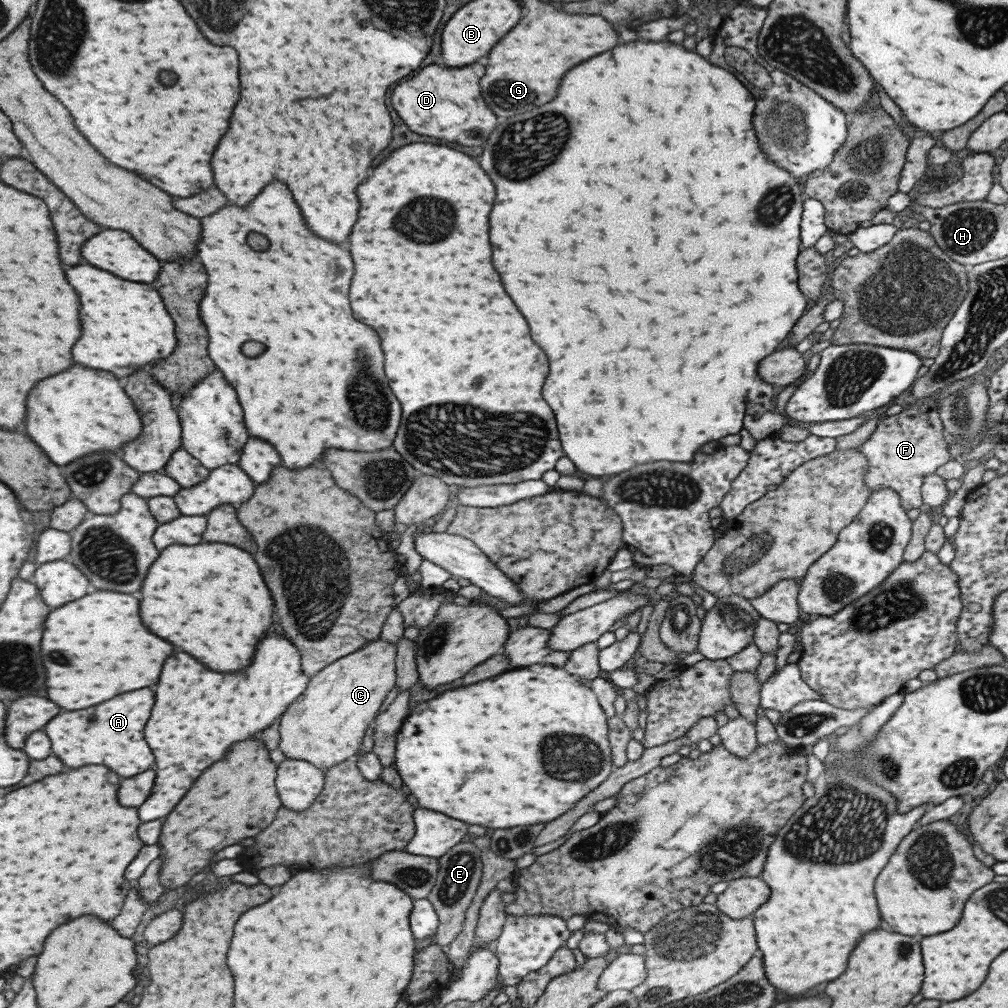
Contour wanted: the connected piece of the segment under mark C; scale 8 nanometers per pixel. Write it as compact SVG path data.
M378 638L317 672L309 680L306 690L290 704L288 712L284 712L281 717L278 749L284 753L286 759L304 760L325 772L346 760L355 758L363 747L362 740L370 722L376 718L378 708L382 706L384 698L396 684L396 655L397 645Z

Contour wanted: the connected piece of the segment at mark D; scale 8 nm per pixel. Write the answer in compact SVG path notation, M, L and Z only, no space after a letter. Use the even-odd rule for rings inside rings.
M432 64L420 70L412 80L394 88L390 100L412 132L462 146L482 146L498 124L496 114L482 100L480 78L484 72L482 64L470 64L466 68L442 68Z

